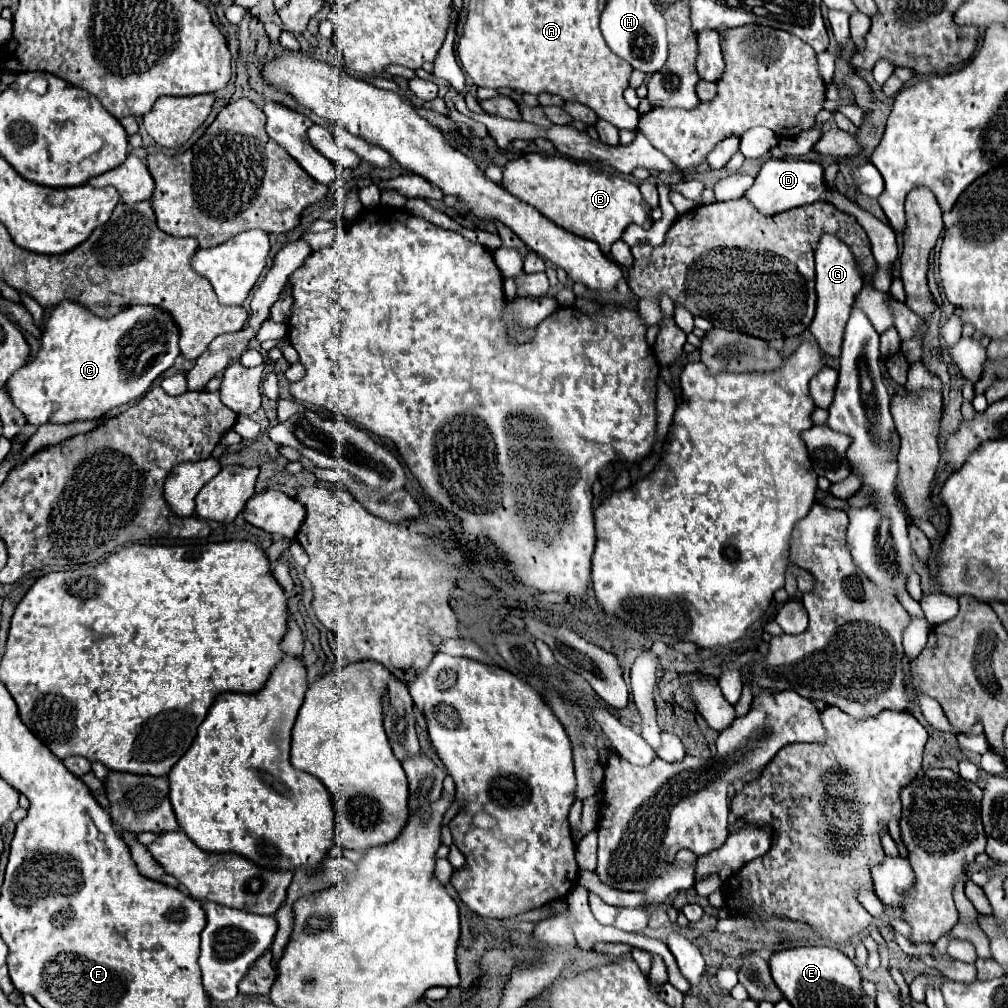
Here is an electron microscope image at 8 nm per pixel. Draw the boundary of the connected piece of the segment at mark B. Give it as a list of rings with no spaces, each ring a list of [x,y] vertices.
[[[530,152],[504,166],[504,188],[532,204],[564,230],[598,242],[604,254],[610,254],[610,246],[620,240],[628,224],[640,224],[644,228],[650,228],[652,224],[652,208],[642,198],[636,182],[610,174],[588,162]]]

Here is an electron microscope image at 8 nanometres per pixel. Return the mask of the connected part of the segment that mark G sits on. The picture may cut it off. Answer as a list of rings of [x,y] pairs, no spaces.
[[[822,234],[820,236],[814,260],[816,260],[816,296],[818,296],[818,304],[816,304],[816,316],[810,324],[810,332],[814,334],[818,346],[826,354],[838,356],[852,304],[856,300],[856,294],[862,290],[864,280],[860,276],[858,262],[856,262],[852,250],[848,248],[848,244],[844,244],[840,238],[836,238],[832,234]]]

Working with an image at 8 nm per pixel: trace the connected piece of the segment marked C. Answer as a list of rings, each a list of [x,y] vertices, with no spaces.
[[[62,300],[50,312],[50,318],[42,332],[42,346],[38,356],[22,366],[6,384],[14,404],[26,414],[26,420],[34,426],[44,422],[76,422],[88,418],[100,418],[108,410],[128,404],[146,394],[150,384],[166,372],[180,356],[178,348],[180,328],[174,318],[156,306],[128,306],[112,318],[98,318],[84,304],[76,300]]]

